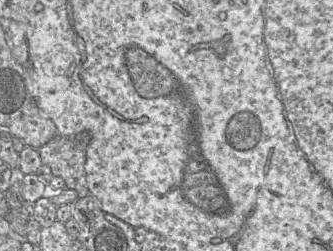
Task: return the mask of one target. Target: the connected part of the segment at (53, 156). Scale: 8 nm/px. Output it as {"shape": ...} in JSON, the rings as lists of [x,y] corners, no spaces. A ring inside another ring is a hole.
{"shape":[[[88,131],[70,136],[57,134],[38,149],[42,164],[50,167],[54,176],[62,178],[66,188],[75,190],[79,198],[89,195],[85,163],[90,140]]]}

